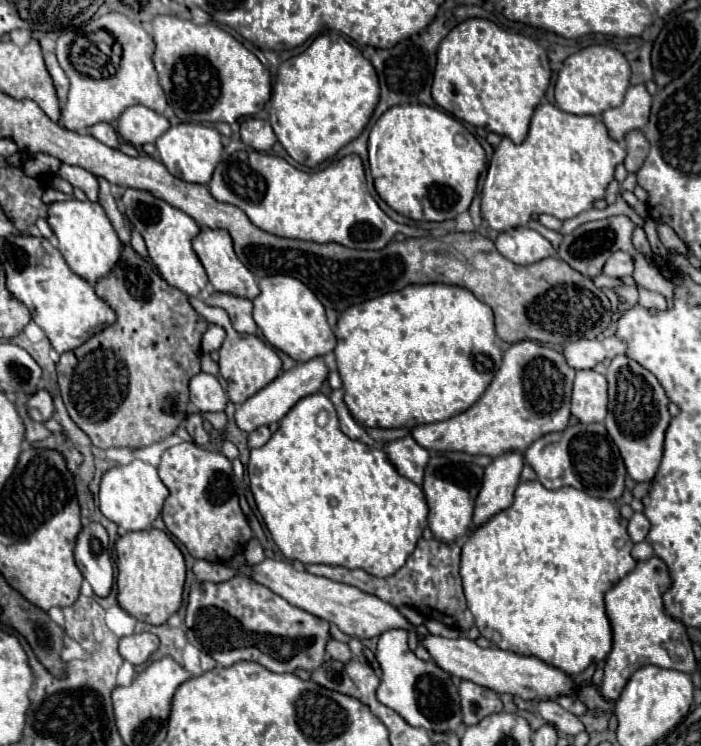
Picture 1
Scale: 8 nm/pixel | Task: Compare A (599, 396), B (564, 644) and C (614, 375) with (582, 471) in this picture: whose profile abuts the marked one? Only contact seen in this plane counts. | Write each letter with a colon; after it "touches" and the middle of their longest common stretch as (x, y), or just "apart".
A: touches (591, 422)
B: touches (575, 488)
C: touches (617, 447)

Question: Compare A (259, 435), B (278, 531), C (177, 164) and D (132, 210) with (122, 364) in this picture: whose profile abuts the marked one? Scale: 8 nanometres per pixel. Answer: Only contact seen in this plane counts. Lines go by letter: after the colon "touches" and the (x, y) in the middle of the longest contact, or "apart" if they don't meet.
A: apart
B: apart
C: apart
D: touches (165, 280)

